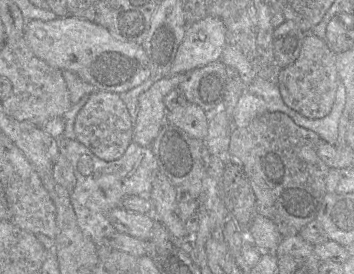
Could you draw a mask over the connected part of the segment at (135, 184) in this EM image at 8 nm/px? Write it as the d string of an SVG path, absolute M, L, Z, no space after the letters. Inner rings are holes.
M61 136L57 138L57 144L60 155L68 160L75 175L76 182L70 191L70 199L78 226L96 244L103 243L116 231L108 218L110 210L121 206L127 196L148 196L151 192L153 174L157 169L152 150L131 141L122 156L105 161L77 139Z

